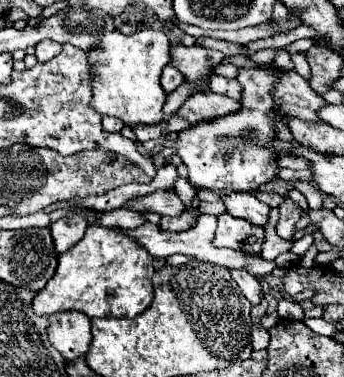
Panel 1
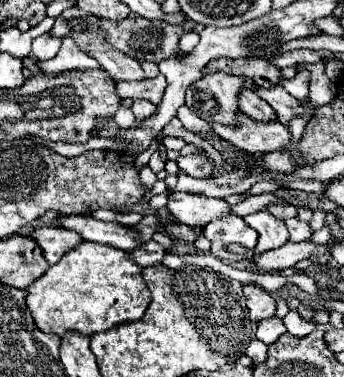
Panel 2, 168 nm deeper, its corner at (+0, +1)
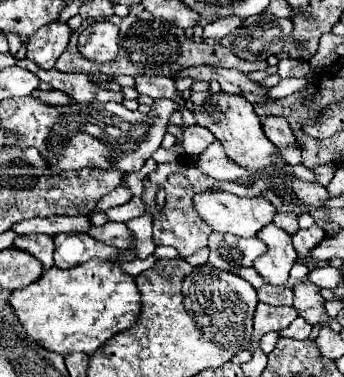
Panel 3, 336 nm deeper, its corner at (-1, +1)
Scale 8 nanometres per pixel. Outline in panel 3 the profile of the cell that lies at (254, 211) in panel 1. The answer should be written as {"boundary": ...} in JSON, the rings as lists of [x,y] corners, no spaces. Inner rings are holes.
{"boundary":[[[269,223],[257,233],[257,239],[261,239],[267,245],[267,253],[263,257],[257,257],[253,261],[253,267],[257,269],[257,273],[263,275],[265,283],[285,285],[289,279],[289,271],[297,261],[291,235]]]}

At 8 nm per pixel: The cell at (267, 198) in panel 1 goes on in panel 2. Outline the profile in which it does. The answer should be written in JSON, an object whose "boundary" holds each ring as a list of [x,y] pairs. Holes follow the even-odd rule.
{"boundary":[[[270,205],[270,209],[268,209],[276,219],[282,219],[282,221],[286,221],[286,219],[290,219],[290,217],[296,217],[296,207],[292,207],[292,205]]]}

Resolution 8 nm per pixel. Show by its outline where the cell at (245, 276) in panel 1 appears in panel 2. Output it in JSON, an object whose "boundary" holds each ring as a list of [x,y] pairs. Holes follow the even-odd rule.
{"boundary":[[[246,285],[244,287],[244,295],[248,301],[248,309],[250,309],[250,319],[260,323],[264,319],[270,319],[276,315],[276,301],[270,293],[266,293],[260,287],[254,285]]]}

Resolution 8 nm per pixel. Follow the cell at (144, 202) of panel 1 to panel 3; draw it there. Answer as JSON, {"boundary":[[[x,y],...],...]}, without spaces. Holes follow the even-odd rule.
{"boundary":[[[205,191],[205,193],[195,195],[193,209],[209,227],[213,227],[213,231],[231,233],[231,235],[239,235],[239,237],[255,237],[257,231],[263,229],[263,225],[271,223],[273,215],[277,213],[275,207],[263,197],[243,199],[233,193],[225,193],[225,191]]]}

